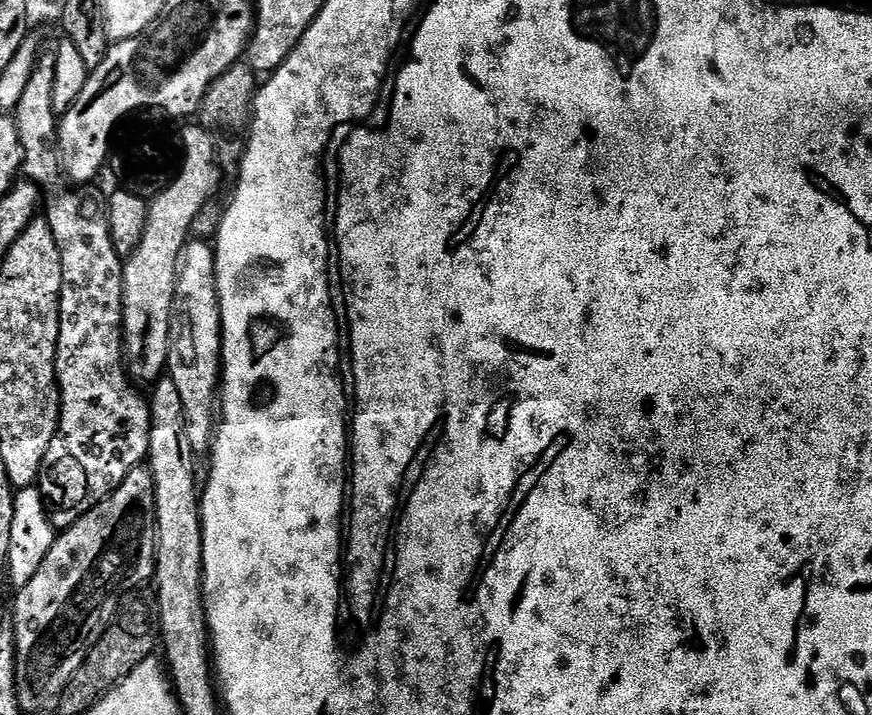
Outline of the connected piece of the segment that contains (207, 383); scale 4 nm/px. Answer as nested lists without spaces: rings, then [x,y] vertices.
[[[189,239],[178,254],[176,263],[176,296],[172,300],[172,334],[168,338],[167,379],[178,386],[186,418],[186,438],[190,438],[193,453],[207,453],[214,435],[214,413],[218,408],[218,381],[222,375],[220,345],[220,299],[216,293],[216,249],[207,240]]]

